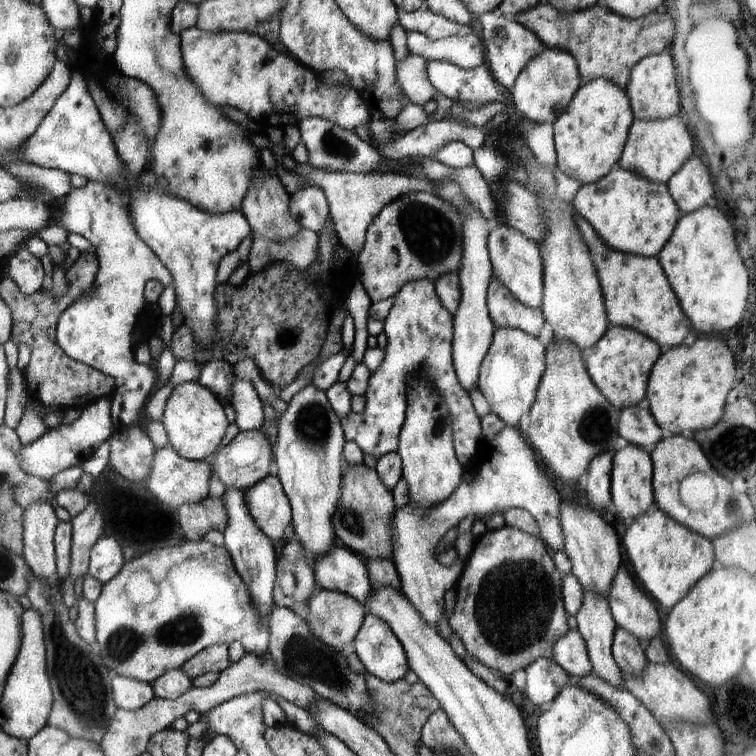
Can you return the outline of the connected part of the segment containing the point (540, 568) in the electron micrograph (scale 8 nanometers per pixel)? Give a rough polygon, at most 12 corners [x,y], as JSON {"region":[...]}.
{"region":[[540,537],[476,538],[450,627],[508,679],[569,632]]}

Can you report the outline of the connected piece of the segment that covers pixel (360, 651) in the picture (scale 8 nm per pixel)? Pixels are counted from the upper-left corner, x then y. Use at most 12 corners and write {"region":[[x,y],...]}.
{"region":[[368,610],[351,649],[386,683],[410,669],[394,632]]}

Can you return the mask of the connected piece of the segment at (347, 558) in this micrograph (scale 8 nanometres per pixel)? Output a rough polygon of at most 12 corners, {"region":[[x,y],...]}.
{"region":[[337,544],[311,562],[323,589],[366,607],[372,588],[364,559]]}

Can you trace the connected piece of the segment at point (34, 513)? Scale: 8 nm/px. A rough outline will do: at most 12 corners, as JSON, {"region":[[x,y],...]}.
{"region":[[50,503],[22,515],[23,554],[36,577],[61,586],[59,527]]}

